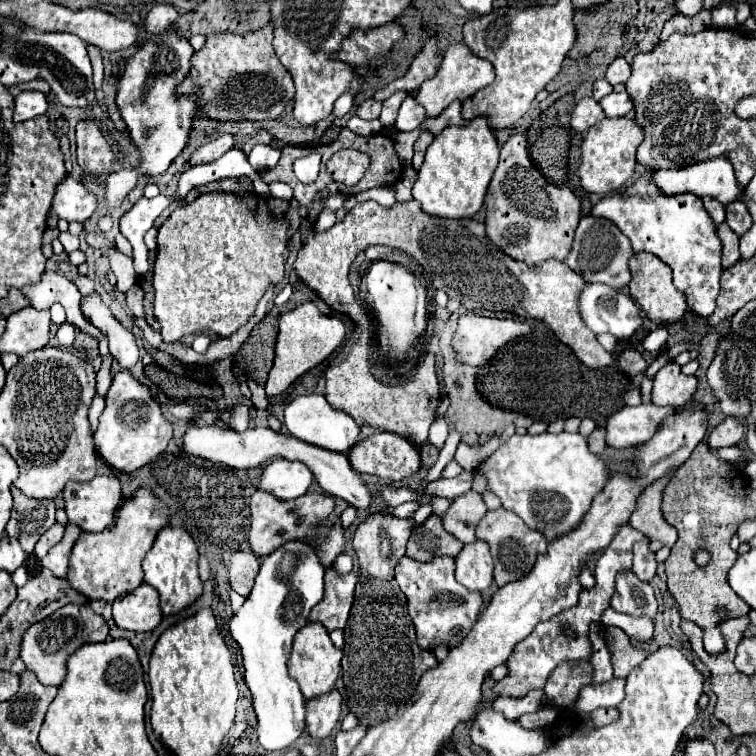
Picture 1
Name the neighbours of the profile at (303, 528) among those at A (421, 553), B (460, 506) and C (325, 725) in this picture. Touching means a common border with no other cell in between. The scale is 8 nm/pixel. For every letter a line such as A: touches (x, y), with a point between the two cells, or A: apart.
A: apart
B: apart
C: apart

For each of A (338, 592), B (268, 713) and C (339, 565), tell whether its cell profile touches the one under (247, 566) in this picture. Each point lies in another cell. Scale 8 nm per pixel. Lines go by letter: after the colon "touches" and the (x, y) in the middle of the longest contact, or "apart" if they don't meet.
A: apart
B: touches (254, 578)
C: apart

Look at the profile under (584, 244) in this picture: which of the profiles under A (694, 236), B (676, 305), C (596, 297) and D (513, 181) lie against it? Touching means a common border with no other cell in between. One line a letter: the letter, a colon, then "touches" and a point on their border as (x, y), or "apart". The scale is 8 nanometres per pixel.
A: touches (617, 226)
B: touches (629, 270)
C: touches (606, 285)
D: touches (573, 237)

